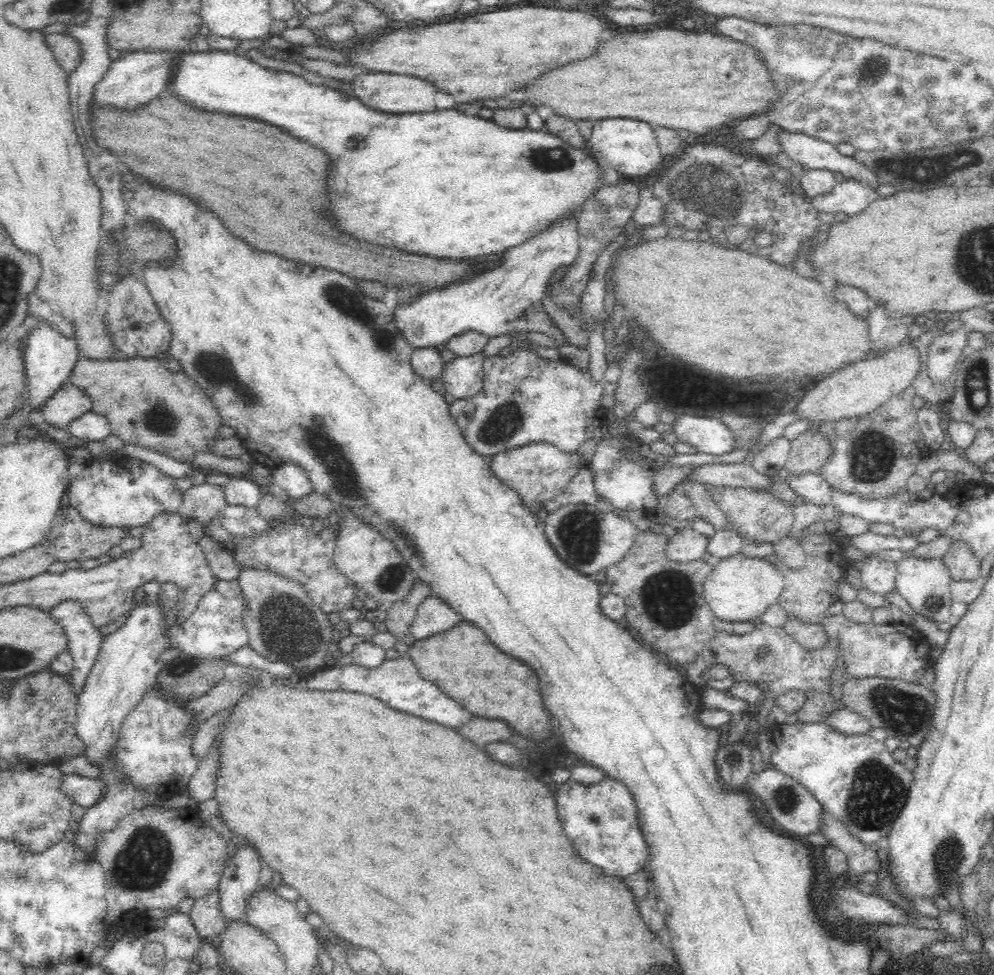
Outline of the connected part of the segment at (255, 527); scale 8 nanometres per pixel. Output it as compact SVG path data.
M226 506L218 514L218 518L230 536L254 538L262 534L266 526L270 526L270 522L264 516L260 516L256 508L244 508L244 506Z

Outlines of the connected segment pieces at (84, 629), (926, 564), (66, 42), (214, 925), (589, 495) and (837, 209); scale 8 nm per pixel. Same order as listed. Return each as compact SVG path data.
M62 602L50 614L66 628L68 652L74 658L74 670L68 676L74 696L80 696L98 656L102 654L102 644L106 642L106 636L102 636L98 626L90 622L78 602Z
M906 552L904 558L896 564L896 590L898 594L908 600L908 604L924 614L926 618L932 618L936 622L948 622L950 620L950 612L952 612L952 594L950 594L950 584L952 584L952 574L950 568L944 564L944 560L940 558L916 558L912 556L912 552Z
M48 34L46 42L58 62L66 70L66 74L72 74L84 58L84 46L72 36L72 34Z
M216 890L204 898L198 898L194 902L190 918L192 918L192 924L196 926L196 930L200 932L200 936L204 936L206 940L212 938L218 932L218 926L222 924L220 890Z
M582 462L578 474L566 484L566 488L562 492L558 492L554 498L550 498L544 504L544 510L550 514L564 504L596 504L596 500L598 500L598 494L594 488L590 464Z
M846 178L842 182L836 182L830 192L814 196L812 206L822 212L852 216L852 214L860 214L866 206L870 206L878 198L880 196L876 194L876 188L872 188L870 184L864 184L862 180Z

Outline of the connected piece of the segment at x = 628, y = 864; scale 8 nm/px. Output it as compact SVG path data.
M606 776L602 782L586 786L570 778L558 786L556 804L564 832L584 860L604 868L610 878L628 878L638 870L646 870L648 846L640 832L634 798L622 782Z

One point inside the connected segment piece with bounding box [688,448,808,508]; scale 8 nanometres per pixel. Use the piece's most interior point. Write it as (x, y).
(741, 475)

